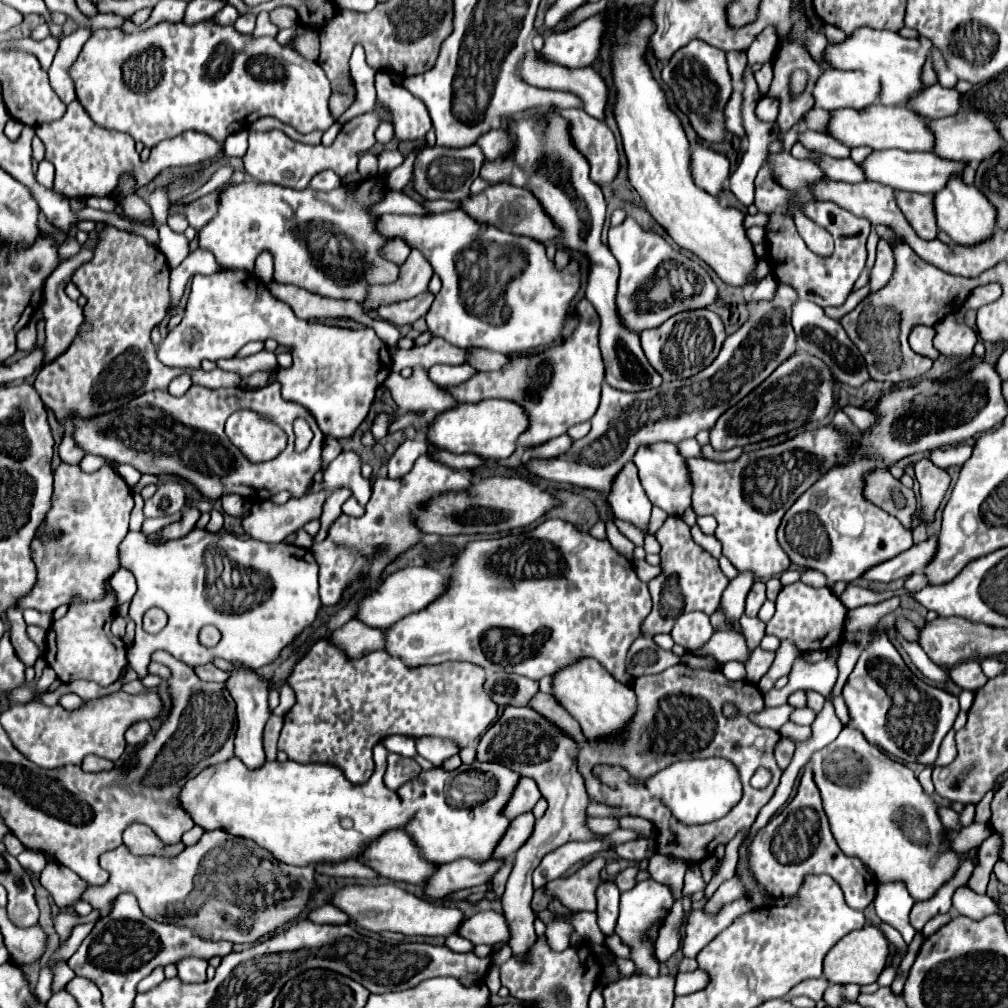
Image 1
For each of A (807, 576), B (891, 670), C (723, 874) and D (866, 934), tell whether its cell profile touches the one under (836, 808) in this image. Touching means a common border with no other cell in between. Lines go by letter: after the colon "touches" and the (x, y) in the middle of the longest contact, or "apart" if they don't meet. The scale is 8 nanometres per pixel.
A: apart
B: touches (876, 745)
C: apart
D: apart

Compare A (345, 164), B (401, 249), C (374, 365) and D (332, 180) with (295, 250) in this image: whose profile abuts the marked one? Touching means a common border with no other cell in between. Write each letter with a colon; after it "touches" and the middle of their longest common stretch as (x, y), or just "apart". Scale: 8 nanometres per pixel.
A: touches (277, 184)
B: touches (386, 259)
C: touches (237, 268)
D: touches (323, 191)

